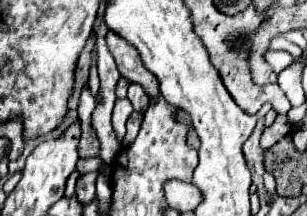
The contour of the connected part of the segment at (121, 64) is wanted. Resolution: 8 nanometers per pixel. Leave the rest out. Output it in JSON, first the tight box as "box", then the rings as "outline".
{"box":[105,32,159,98],"outline":[[[107,32],[105,36],[105,42],[107,42],[107,48],[109,52],[115,56],[115,62],[117,62],[117,68],[121,72],[123,78],[127,78],[129,82],[137,82],[143,86],[143,90],[153,98],[159,94],[159,82],[157,78],[143,66],[137,50],[127,44],[123,38],[117,38],[117,34],[113,32]]]}

